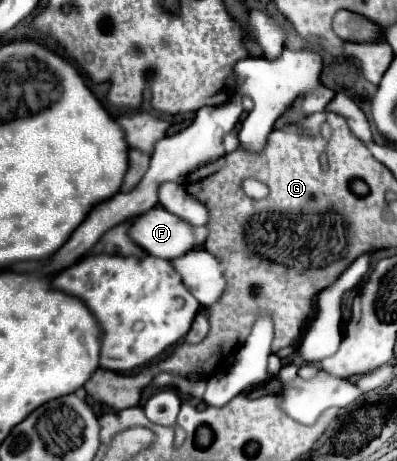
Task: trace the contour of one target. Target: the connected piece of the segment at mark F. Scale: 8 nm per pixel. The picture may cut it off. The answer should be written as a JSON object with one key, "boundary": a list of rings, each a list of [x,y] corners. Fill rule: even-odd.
{"boundary":[[[154,207],[136,217],[130,237],[150,255],[162,259],[176,259],[196,247],[194,227],[164,207]]]}

